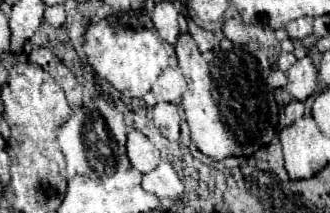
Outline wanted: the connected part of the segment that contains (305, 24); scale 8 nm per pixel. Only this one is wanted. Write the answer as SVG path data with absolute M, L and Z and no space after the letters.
M297 18L285 26L291 40L303 40L305 36L313 34L313 18Z

